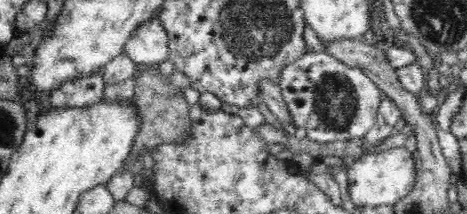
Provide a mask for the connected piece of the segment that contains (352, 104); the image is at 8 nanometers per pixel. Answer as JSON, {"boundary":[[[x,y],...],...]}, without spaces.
{"boundary":[[[325,51],[307,52],[283,69],[281,94],[293,115],[294,127],[303,127],[306,137],[330,144],[359,139],[371,131],[382,101],[381,90],[361,69],[351,68]]]}

